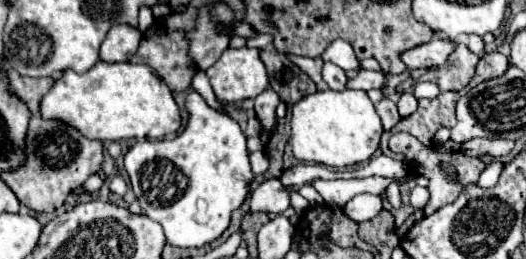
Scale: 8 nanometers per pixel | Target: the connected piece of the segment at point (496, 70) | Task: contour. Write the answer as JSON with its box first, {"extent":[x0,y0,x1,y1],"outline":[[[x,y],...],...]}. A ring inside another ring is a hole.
{"extent":[473,52,509,84],"outline":[[[487,52],[477,66],[477,76],[473,78],[473,84],[481,84],[485,80],[503,76],[507,72],[507,68],[509,68],[509,60],[503,54]]]}

